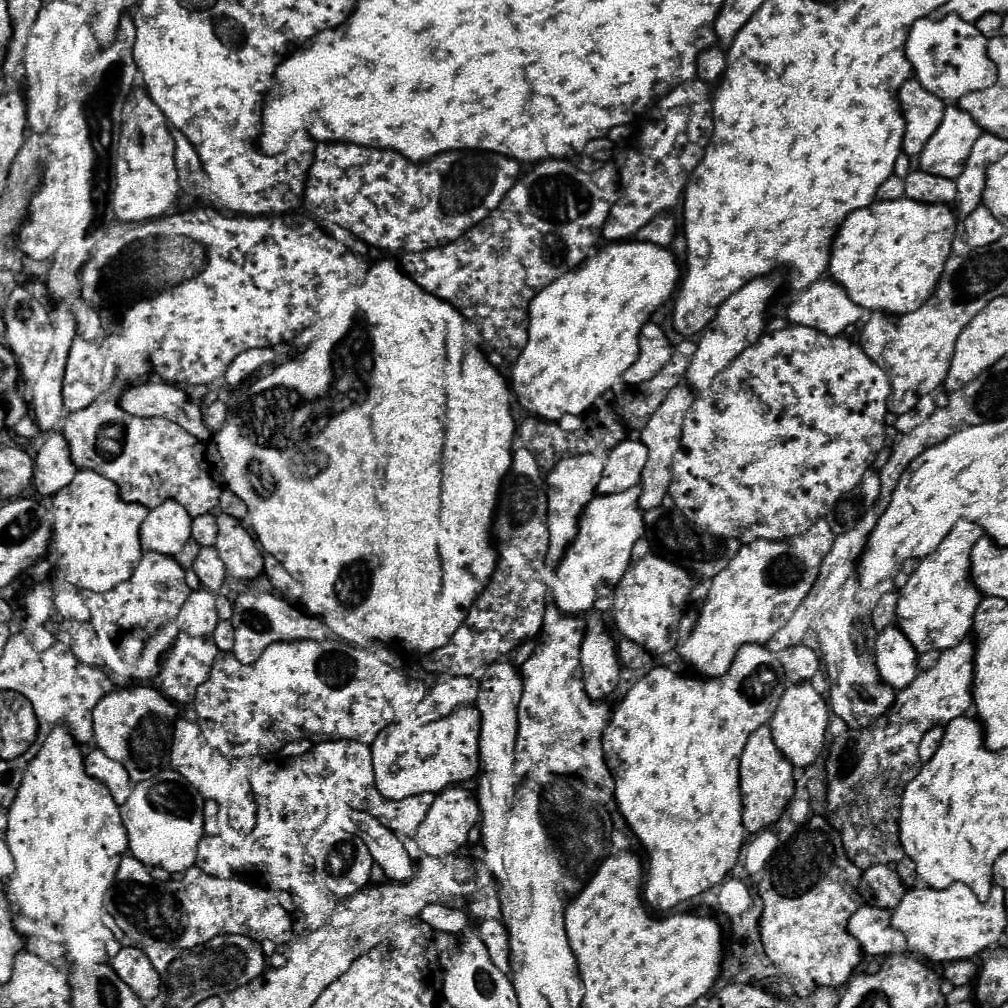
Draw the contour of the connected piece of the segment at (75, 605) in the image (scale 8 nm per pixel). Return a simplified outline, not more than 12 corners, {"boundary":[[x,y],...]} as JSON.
{"boundary":[[79,591],[55,595],[57,613],[67,621],[89,621]]}

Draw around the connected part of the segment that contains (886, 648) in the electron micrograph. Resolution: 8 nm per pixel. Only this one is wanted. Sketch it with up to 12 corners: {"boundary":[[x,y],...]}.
{"boundary":[[897,627],[875,639],[881,681],[895,691],[919,675],[917,653]]}

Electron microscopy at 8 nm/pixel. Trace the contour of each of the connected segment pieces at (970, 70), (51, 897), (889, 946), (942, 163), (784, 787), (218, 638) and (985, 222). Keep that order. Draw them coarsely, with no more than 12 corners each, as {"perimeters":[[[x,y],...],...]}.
{"perimeters":[[[955,13],[921,17],[905,59],[945,103],[991,87],[987,39]],[[65,727],[7,819],[25,917],[85,929],[128,850]],[[861,905],[847,923],[867,955],[905,951],[891,913]],[[947,107],[927,139],[921,171],[957,179],[981,129]],[[769,727],[747,741],[739,763],[743,825],[779,821],[793,797],[793,765]],[[219,621],[211,637],[219,651],[233,649],[229,621]],[[979,205],[965,217],[967,245],[981,247],[1003,235],[1003,225]]]}

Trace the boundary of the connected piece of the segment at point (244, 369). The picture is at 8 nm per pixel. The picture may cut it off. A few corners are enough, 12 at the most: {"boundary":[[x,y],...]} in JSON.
{"boundary":[[271,347],[239,353],[225,371],[227,383],[237,383],[247,373],[273,359]]}

